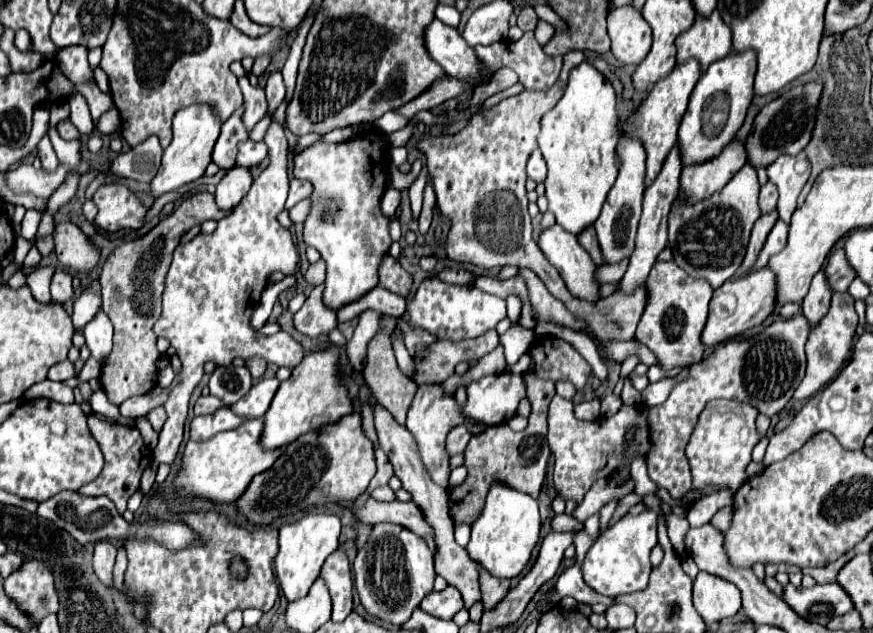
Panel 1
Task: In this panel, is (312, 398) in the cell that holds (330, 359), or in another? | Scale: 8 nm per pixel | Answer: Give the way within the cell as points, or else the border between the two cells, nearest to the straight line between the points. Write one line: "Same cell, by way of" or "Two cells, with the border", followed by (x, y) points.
Same cell, by way of (327, 382)

